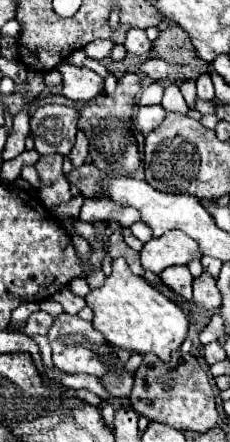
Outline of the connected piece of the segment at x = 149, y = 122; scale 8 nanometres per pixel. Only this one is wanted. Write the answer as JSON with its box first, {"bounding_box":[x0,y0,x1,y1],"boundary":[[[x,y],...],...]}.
{"bounding_box":[133,105,165,135],"boundary":[[[151,105],[151,107],[139,107],[137,117],[133,119],[137,131],[141,135],[149,135],[165,117],[165,109],[161,105]]]}

